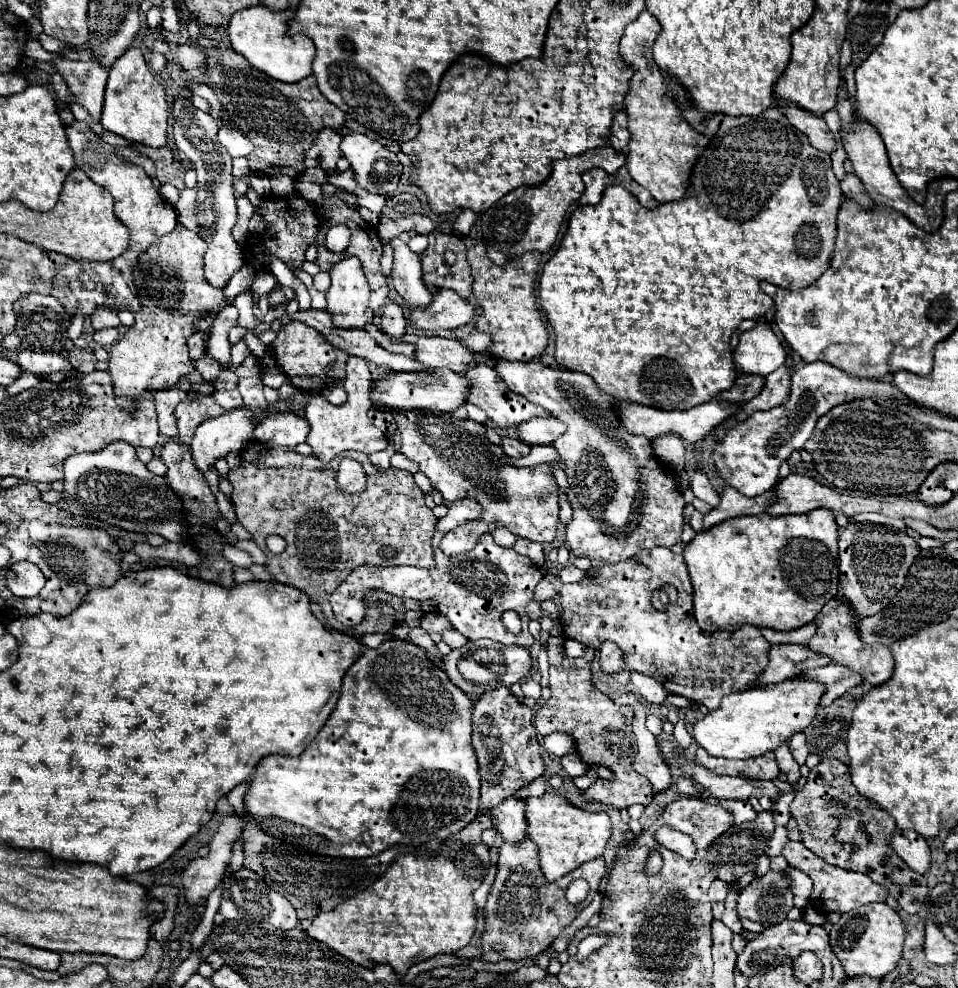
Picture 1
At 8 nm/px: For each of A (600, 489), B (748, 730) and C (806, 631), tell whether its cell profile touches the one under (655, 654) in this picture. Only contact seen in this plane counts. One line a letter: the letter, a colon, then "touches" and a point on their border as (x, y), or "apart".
A: touches (634, 555)
B: touches (744, 689)
C: touches (763, 636)

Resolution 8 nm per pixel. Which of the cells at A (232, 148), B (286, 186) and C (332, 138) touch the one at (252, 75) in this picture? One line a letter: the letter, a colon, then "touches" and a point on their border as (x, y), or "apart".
A: touches (253, 146)
B: touches (285, 175)
C: touches (318, 133)

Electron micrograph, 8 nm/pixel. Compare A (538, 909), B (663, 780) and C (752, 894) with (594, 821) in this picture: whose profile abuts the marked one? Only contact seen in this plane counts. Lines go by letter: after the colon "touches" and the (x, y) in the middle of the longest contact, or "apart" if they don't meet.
A: touches (541, 866)
B: apart
C: apart

